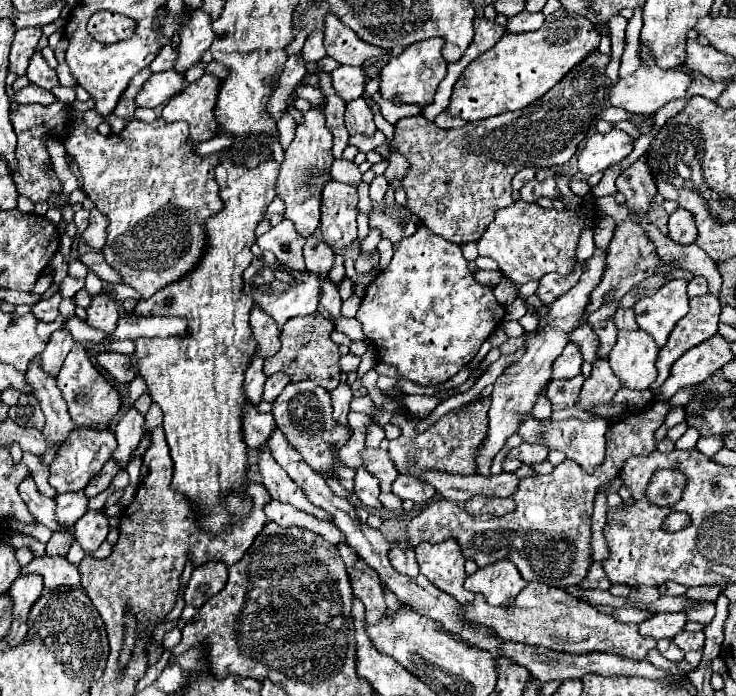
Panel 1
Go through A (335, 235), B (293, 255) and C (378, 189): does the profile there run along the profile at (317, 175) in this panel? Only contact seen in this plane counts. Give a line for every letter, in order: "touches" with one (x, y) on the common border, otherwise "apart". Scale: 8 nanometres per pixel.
A: touches (320, 202)
B: touches (294, 227)
C: apart

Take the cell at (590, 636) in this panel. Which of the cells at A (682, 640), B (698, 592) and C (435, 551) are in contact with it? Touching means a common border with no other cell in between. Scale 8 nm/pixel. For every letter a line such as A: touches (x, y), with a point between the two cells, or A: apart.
A: apart
B: apart
C: touches (469, 602)

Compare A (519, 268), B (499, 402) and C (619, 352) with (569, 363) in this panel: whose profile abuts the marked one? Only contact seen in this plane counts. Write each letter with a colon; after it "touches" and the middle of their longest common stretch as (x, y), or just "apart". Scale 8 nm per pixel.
A: apart
B: touches (557, 357)
C: apart

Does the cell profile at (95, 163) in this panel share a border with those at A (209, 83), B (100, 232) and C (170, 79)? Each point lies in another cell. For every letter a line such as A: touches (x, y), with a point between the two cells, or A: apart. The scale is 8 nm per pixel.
A: touches (183, 121)
B: touches (107, 226)
C: touches (140, 89)

